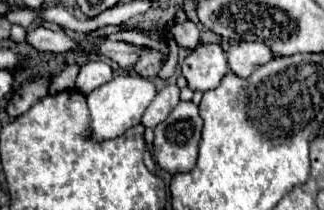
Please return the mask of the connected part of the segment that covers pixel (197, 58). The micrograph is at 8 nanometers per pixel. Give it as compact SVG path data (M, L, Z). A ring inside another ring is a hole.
M200 44L192 50L182 62L182 76L186 78L188 88L194 92L214 90L228 72L224 54L226 52L218 44Z

